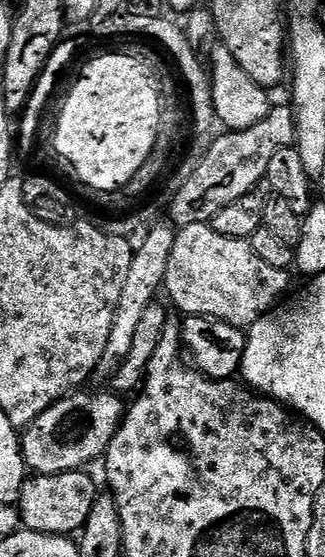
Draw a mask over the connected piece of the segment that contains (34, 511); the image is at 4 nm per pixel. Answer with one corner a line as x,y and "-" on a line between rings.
74,469
68,473
54,473
28,476
21,487
17,512
23,522
22,528
38,533
48,533
54,537
75,535
89,519
89,511
93,511
93,503
97,496
95,481
87,471

